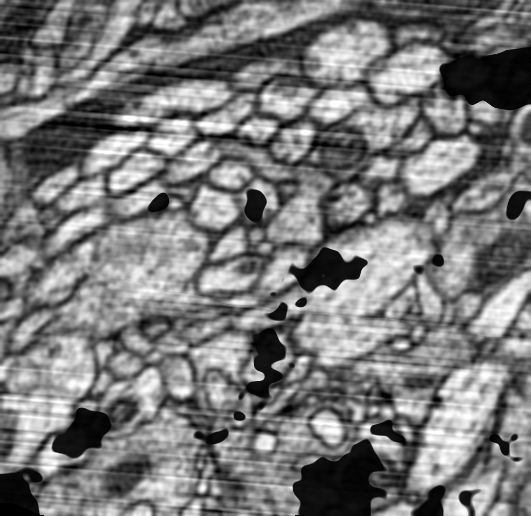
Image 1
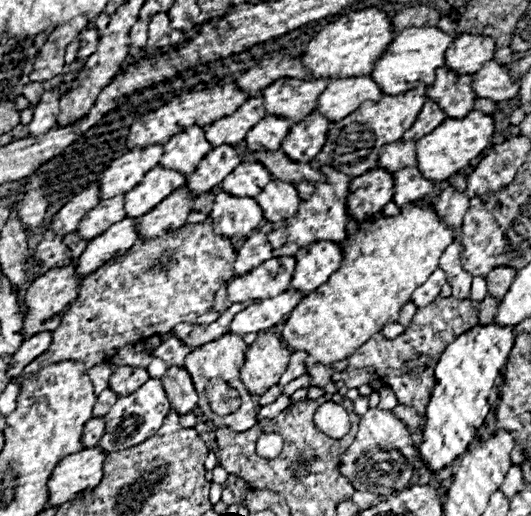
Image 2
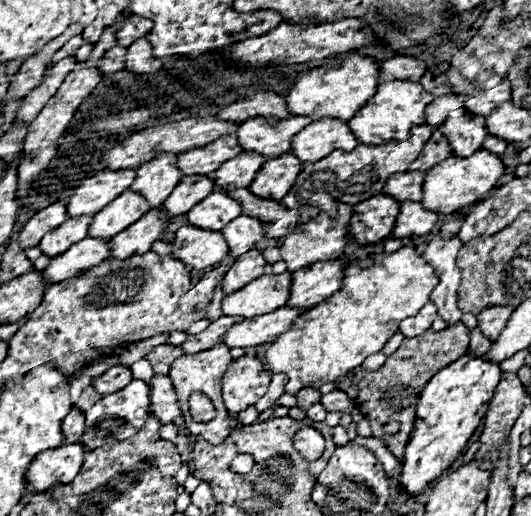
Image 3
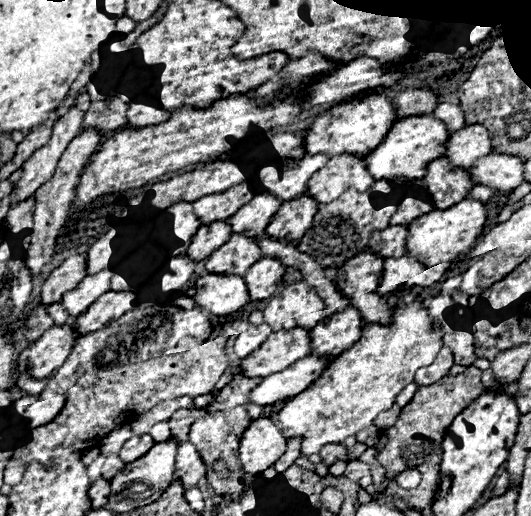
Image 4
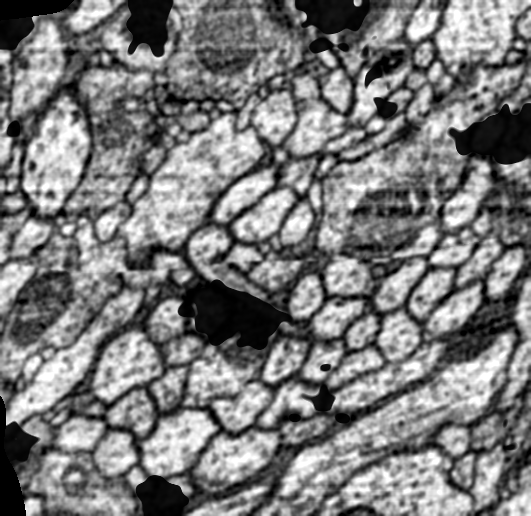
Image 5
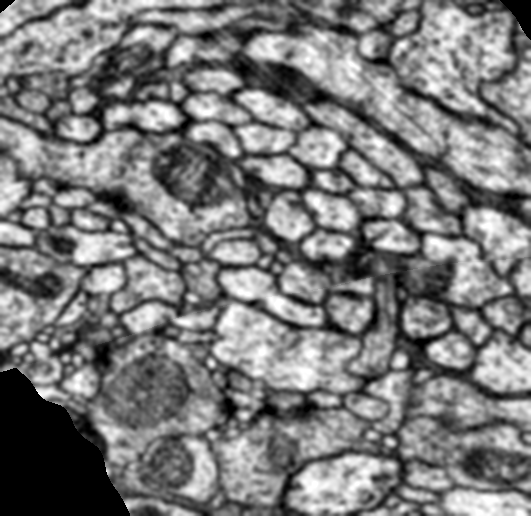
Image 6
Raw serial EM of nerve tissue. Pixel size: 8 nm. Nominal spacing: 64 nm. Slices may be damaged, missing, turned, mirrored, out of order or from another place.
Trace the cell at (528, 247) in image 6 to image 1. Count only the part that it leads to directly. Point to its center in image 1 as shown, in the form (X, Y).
(339, 57)

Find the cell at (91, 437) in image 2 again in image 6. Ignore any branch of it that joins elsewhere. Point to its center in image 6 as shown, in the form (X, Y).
(40, 218)

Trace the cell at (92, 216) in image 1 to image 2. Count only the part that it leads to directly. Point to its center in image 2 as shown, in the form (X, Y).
(111, 244)

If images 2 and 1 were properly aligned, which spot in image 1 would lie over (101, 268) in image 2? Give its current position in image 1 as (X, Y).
(77, 242)

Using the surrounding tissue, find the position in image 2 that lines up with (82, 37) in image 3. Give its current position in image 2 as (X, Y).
(100, 15)

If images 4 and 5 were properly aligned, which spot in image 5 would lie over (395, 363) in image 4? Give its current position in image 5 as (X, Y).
(151, 218)

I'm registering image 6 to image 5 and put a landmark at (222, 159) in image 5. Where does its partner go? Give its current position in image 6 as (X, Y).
(258, 338)

